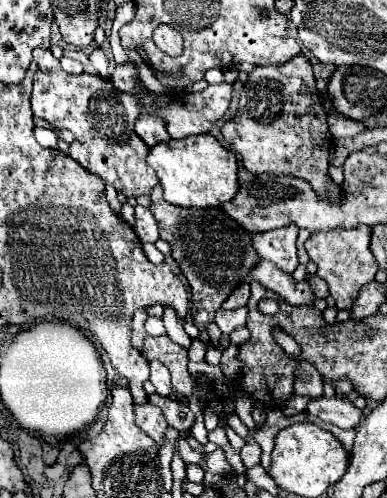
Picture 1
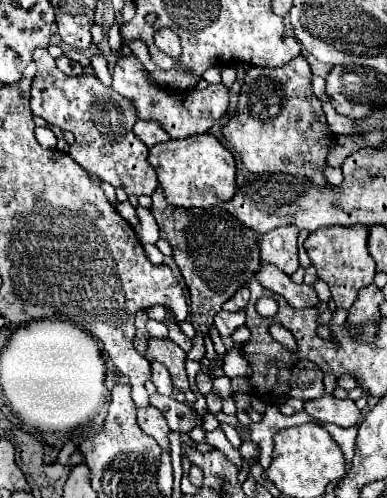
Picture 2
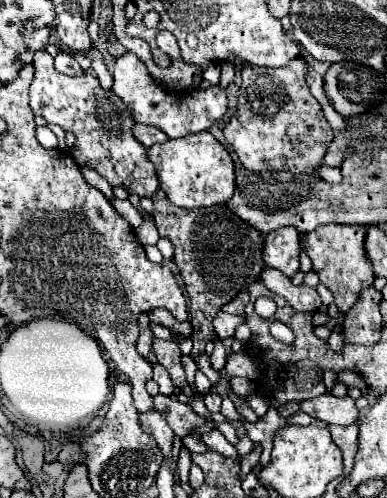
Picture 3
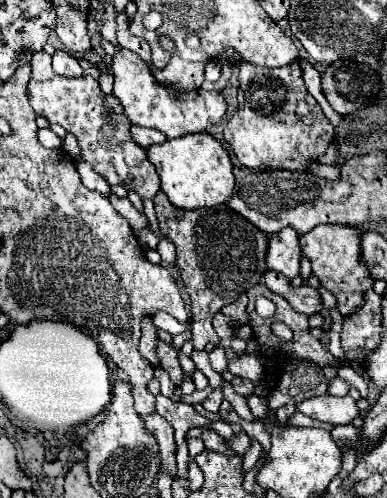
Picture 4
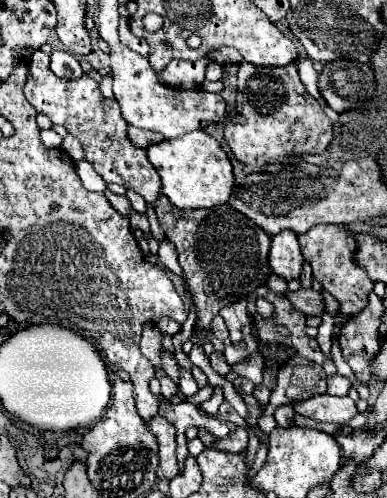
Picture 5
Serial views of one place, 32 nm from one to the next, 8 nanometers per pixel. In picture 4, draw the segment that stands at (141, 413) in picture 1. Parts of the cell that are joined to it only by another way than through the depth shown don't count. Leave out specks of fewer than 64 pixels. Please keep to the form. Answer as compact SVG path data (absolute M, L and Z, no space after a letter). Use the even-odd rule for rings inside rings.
M160 414L144 416L142 420L144 420L144 428L156 438L156 442L160 446L160 454L162 454L162 468L160 470L166 470L172 476L176 476L176 456L174 456L176 442L174 442L172 426Z

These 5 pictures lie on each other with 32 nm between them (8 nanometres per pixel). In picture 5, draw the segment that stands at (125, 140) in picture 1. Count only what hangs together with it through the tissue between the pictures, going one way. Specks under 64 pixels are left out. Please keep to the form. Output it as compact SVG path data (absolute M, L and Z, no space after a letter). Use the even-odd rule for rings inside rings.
M38 50L30 58L30 76L24 86L28 102L36 112L46 114L54 124L62 124L70 134L74 134L82 148L84 158L94 166L94 170L104 178L104 182L120 184L138 192L146 202L154 204L160 194L160 178L154 172L154 166L146 158L146 152L136 148L128 136L128 122L120 116L120 104L114 98L104 98L98 82L90 76L76 80L64 80L52 74L50 56Z

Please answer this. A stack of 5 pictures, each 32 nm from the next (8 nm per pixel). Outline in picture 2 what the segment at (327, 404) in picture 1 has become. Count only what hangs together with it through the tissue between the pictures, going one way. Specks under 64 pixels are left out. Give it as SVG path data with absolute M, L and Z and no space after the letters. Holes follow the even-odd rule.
M320 396L316 400L308 400L304 404L304 410L316 420L332 422L332 424L336 424L340 428L356 426L362 420L362 412L348 398L340 400L336 396Z

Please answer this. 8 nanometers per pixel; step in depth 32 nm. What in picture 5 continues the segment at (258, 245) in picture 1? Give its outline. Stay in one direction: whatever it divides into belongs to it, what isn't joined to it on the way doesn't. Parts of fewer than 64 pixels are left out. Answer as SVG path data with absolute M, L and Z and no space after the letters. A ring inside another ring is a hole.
M280 232L272 238L272 248L270 248L270 256L268 256L268 264L272 268L272 272L276 272L278 276L292 280L292 278L300 278L302 272L302 252L298 246L298 236L294 232Z

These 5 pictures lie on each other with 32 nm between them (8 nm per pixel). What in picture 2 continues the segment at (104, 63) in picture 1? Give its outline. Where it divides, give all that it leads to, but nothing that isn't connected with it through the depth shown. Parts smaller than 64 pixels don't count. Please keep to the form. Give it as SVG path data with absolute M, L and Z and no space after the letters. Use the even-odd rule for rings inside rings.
M96 52L96 54L90 56L90 68L92 68L92 72L100 78L100 82L104 82L106 86L110 86L112 76L110 76L108 62L106 62L106 58L102 56L102 52Z

